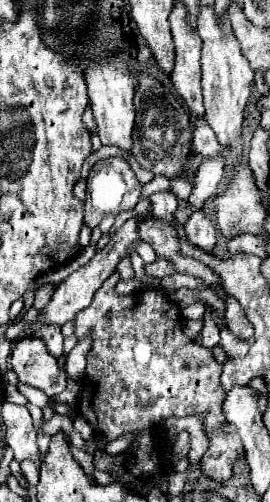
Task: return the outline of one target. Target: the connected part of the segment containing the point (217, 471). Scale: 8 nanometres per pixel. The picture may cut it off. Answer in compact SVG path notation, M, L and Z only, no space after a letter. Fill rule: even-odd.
M119 273L111 275L103 287L95 293L91 307L81 311L81 315L75 317L75 335L77 339L91 339L91 349L87 353L87 377L81 389L81 403L77 405L79 415L87 419L87 423L93 427L93 433L105 441L113 441L117 437L123 437L127 433L135 433L133 443L127 447L127 463L129 469L137 469L141 465L141 471L133 471L135 475L143 479L153 479L153 475L163 473L161 459L153 453L157 453L157 431L163 419L167 417L187 417L197 415L201 423L207 427L207 439L209 449L203 453L201 459L201 471L205 477L225 483L233 477L235 463L245 455L243 443L239 435L227 435L221 433L221 427L227 425L227 419L223 415L223 401L225 391L221 387L221 373L223 365L219 365L211 353L211 349L205 349L203 345L197 345L193 339L189 339L183 333L183 317L181 309L169 297L161 291L143 291L139 299L135 295L117 295L115 285L119 283Z

